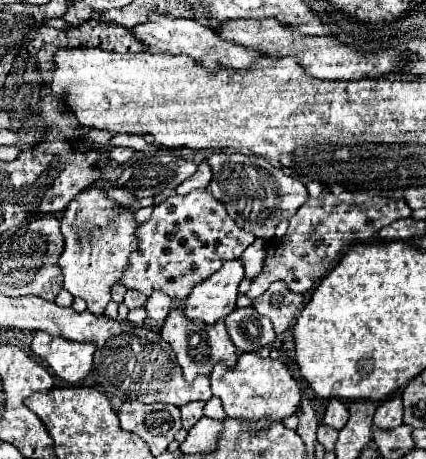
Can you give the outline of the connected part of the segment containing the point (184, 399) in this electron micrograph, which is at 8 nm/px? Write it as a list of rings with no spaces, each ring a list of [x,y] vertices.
[[[171,371],[171,375],[167,375],[167,383],[175,383],[175,395],[179,395],[179,407],[187,405],[189,401],[209,401],[213,397],[209,379],[205,375],[199,375],[199,379],[187,383],[187,379],[175,379],[175,371]]]

